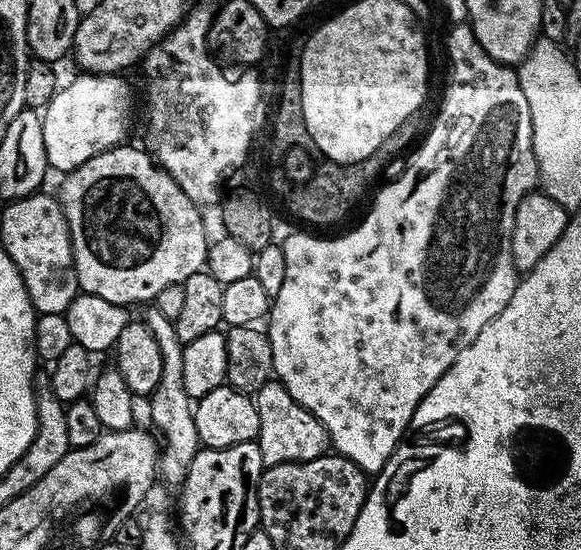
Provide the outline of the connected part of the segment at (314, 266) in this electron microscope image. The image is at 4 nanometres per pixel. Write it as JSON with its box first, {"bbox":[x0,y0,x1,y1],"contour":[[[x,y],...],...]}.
{"bbox":[266,22,540,474],"contour":[[[460,22],[448,36],[448,56],[452,59],[452,81],[444,92],[444,101],[440,104],[440,113],[424,141],[419,141],[420,149],[408,160],[404,173],[397,180],[392,180],[380,193],[375,193],[376,201],[372,209],[364,216],[364,221],[357,228],[349,230],[345,236],[336,236],[333,240],[323,240],[320,236],[311,236],[308,232],[296,232],[282,240],[286,254],[288,273],[282,282],[282,290],[270,304],[266,317],[266,331],[270,346],[274,350],[275,379],[283,384],[284,389],[297,400],[303,408],[310,410],[328,435],[329,445],[339,455],[354,462],[364,473],[375,474],[383,470],[388,459],[392,457],[398,445],[405,439],[404,431],[409,431],[414,410],[422,398],[454,366],[458,354],[466,350],[506,310],[506,302],[514,294],[518,283],[518,273],[514,266],[514,254],[510,242],[514,234],[514,218],[522,198],[537,187],[540,180],[540,167],[532,145],[532,119],[526,94],[522,94],[519,75],[509,65],[500,64],[490,56],[478,42],[472,25]]]}

